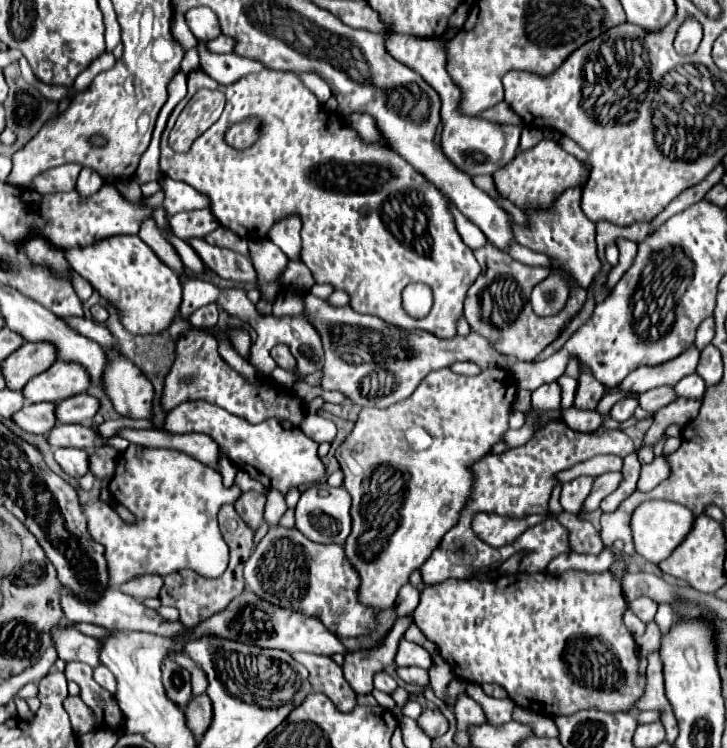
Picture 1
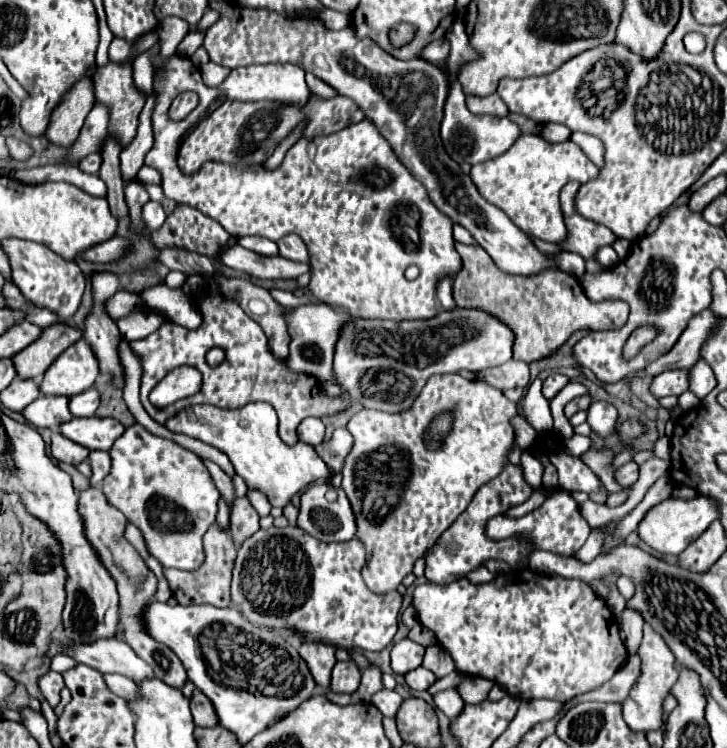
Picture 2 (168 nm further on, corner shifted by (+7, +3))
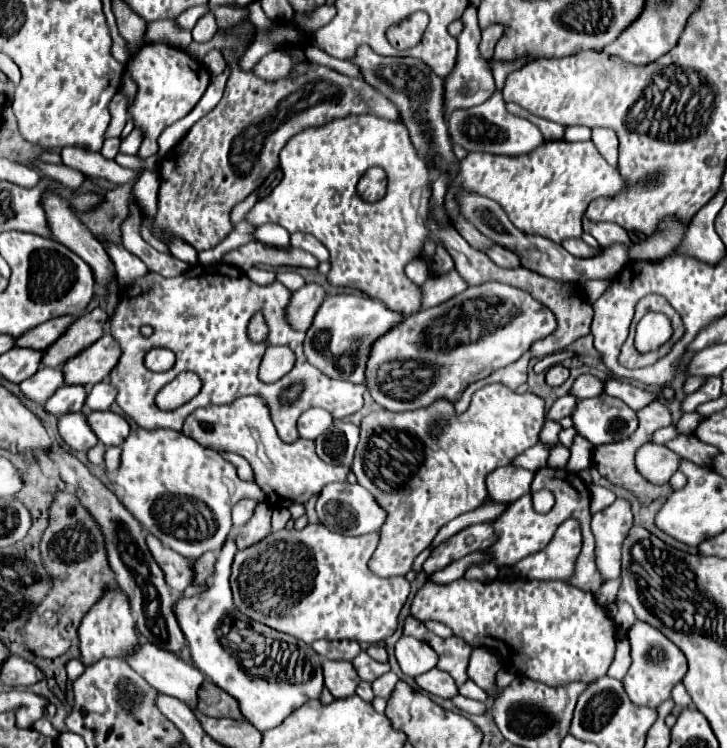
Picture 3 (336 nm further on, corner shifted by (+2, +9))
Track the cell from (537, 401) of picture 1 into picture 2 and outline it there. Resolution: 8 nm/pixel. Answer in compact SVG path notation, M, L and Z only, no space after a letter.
M551 374L551 376L547 376L547 378L543 380L543 396L545 396L547 400L551 400L567 382L569 382L569 378L563 376L563 374Z

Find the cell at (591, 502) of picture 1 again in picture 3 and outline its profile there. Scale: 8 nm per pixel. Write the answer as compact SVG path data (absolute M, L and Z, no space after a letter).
M646 444L636 452L638 472L654 484L668 482L672 474L678 470L680 462L682 458L664 444Z

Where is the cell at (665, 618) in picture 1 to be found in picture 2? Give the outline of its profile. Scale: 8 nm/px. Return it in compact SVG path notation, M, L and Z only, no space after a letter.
M645 624L645 628L643 628L639 656L641 656L641 676L631 690L631 696L623 702L623 720L627 722L627 726L633 732L653 732L663 726L661 702L669 694L671 686L677 682L679 674L675 668L675 656L671 652L671 648L665 644L663 636L653 630L651 624Z

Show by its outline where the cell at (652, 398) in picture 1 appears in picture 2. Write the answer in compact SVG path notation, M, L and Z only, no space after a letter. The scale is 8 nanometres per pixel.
M669 370L669 372L663 372L663 374L653 378L649 390L651 390L651 394L655 398L679 396L679 394L683 394L689 388L687 374L689 374L689 370Z

